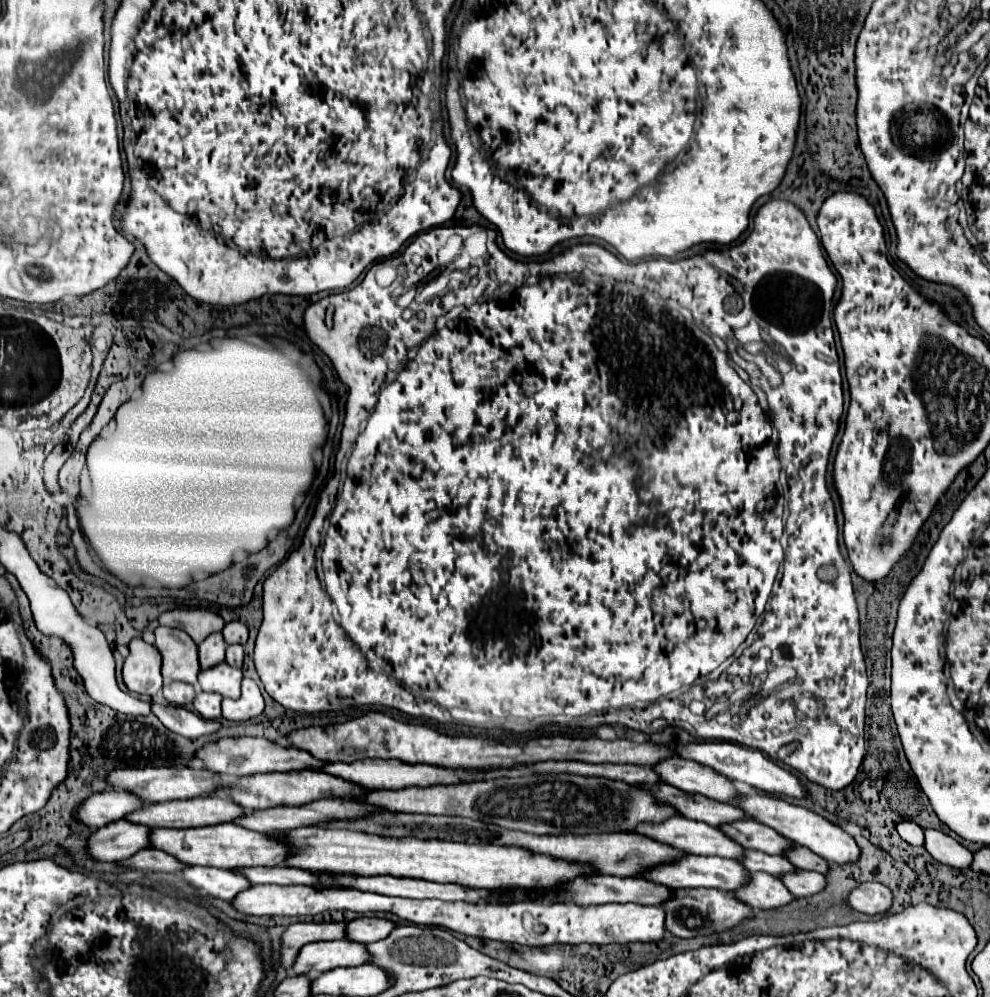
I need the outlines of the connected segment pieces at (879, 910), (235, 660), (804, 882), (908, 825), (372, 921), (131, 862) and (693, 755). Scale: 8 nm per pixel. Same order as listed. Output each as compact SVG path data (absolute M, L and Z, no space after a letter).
M861 883L857 889L849 895L849 905L855 911L861 911L865 915L883 915L893 905L893 893L887 885L881 883Z
M229 645L225 661L233 667L241 667L243 665L243 645Z
M797 871L797 873L787 873L781 877L785 887L795 895L795 897L811 897L817 895L825 889L827 881L825 875L815 873L815 871Z
M901 821L897 825L897 833L901 835L901 839L905 839L909 845L917 845L917 847L923 847L925 843L925 835L923 835L923 829L913 823L913 821Z
M357 917L353 921L349 921L347 927L347 937L351 941L359 941L359 943L373 943L373 941L381 941L385 939L393 927L397 923L391 919L381 919L381 917Z
M145 849L135 853L133 857L125 859L123 865L133 867L133 869L141 869L141 871L183 871L187 865L181 863L177 857L161 851L161 849Z
M689 743L689 745L677 745L677 755L683 759L693 759L693 761L705 763L707 767L719 771L721 775L725 775L733 781L743 781L765 793L787 795L787 797L795 797L795 799L809 797L809 791L801 785L801 781L793 773L789 773L787 769L769 761L767 755L763 755L761 751L755 751L755 749L747 749L747 747L735 745L735 743Z

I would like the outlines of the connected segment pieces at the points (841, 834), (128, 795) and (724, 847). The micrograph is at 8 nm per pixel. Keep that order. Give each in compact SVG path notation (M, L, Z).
M743 795L739 799L739 807L743 811L747 811L755 821L763 823L763 825L769 825L773 827L775 831L779 831L783 837L787 837L789 841L793 843L799 843L807 849L811 849L813 853L817 853L819 857L823 857L825 861L829 863L837 863L837 865L847 865L847 863L855 863L859 861L861 857L861 849L857 845L857 841L847 833L843 831L839 825L827 821L825 817L805 809L805 807L799 807L799 805L793 805L793 803L787 803L779 797L771 797L771 795Z
M113 789L113 793L91 795L75 813L75 817L83 821L85 825L91 825L97 829L97 827L103 827L107 823L127 817L129 813L141 809L141 805L145 803L137 799L137 795L133 795L131 791Z
M673 817L659 825L643 823L635 829L635 833L649 835L691 855L717 855L727 859L739 859L745 855L745 847L727 837L719 827L685 817Z

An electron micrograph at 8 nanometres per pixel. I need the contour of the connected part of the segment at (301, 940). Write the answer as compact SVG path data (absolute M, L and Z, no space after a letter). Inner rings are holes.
M345 921L339 923L293 923L283 933L283 967L291 969L297 951L313 941L333 941L345 937Z

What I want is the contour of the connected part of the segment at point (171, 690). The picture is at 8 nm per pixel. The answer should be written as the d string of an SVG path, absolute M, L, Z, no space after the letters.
M167 681L163 685L163 695L169 703L179 705L179 707L189 707L191 701L195 699L195 689L189 683L179 683L179 681Z

